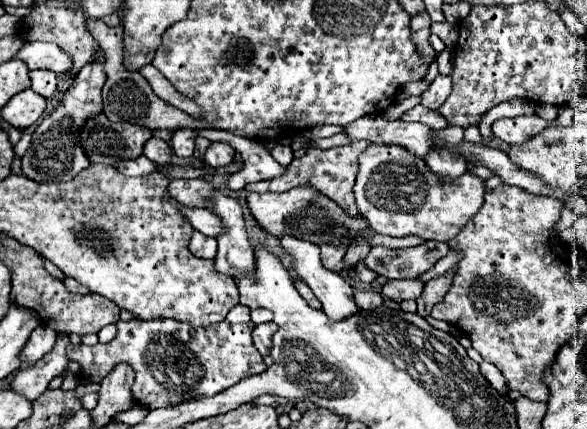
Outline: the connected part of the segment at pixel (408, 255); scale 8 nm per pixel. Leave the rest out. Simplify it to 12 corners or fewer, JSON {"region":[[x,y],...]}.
{"region":[[446,243],[372,247],[364,265],[388,279],[416,279],[448,255]]}

